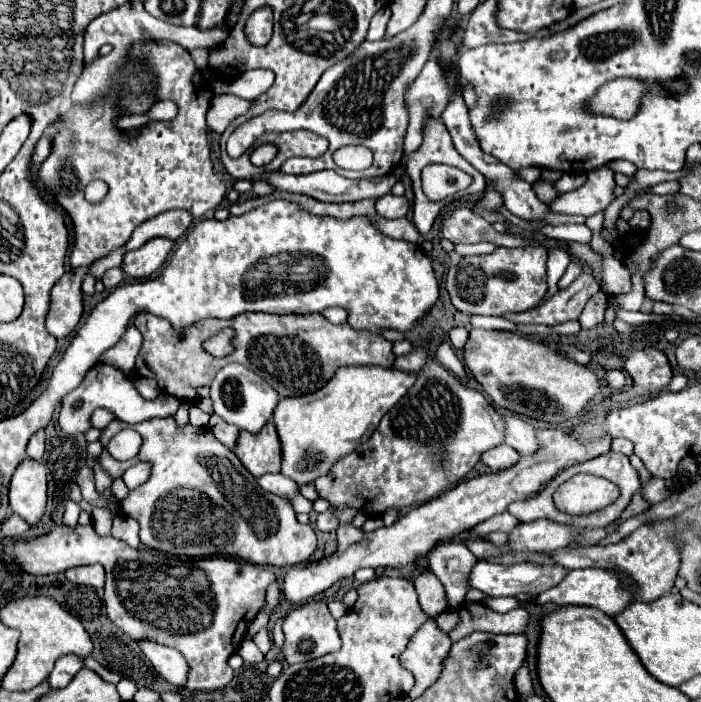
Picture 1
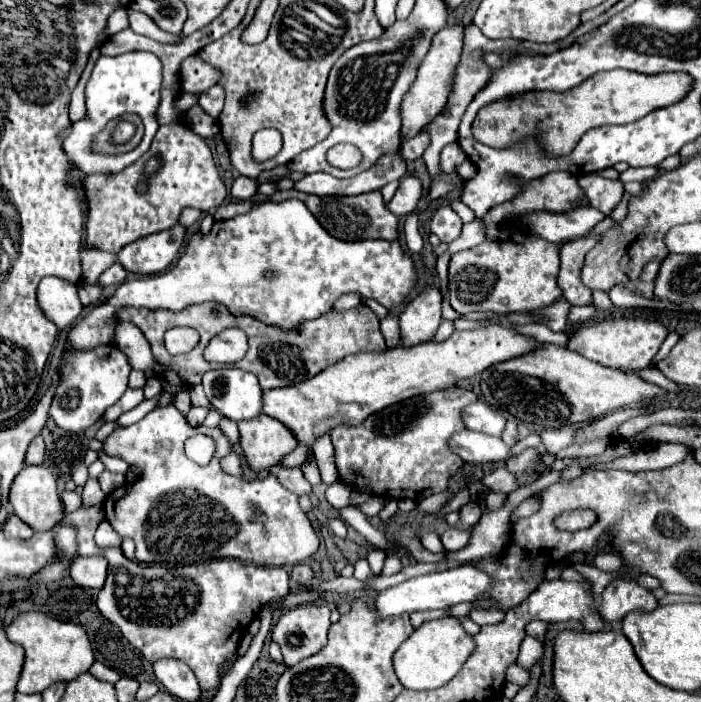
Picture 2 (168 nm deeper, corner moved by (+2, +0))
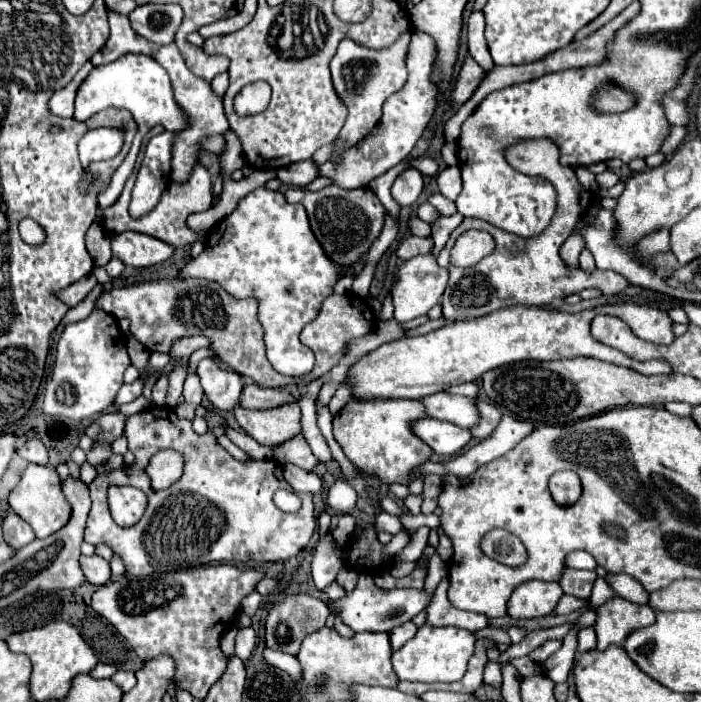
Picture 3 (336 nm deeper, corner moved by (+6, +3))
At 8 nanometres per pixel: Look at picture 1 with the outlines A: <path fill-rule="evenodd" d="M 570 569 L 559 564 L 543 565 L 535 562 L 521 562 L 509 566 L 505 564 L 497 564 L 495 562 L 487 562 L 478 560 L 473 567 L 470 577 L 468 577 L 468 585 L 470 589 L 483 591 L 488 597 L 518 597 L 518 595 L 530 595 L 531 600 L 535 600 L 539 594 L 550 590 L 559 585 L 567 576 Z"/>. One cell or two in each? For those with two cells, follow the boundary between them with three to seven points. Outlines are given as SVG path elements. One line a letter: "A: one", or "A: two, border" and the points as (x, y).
A: one

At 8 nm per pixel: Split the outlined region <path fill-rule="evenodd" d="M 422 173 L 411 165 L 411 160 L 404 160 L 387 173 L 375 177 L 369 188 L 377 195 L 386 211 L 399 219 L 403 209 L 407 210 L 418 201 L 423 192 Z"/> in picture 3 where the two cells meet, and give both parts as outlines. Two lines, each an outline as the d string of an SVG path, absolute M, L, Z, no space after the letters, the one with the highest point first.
M410 159L404 160L390 169L387 173L380 175L380 177L375 177L375 179L368 185L369 188L372 189L371 191L377 195L377 198L381 201L383 207L385 207L385 210L389 211L395 219L400 218L399 216L403 209L399 207L396 201L392 198L391 187L393 186L396 177L411 166Z
M411 166L396 177L391 187L391 195L399 207L407 210L416 204L418 197L424 190L423 176L422 173Z

